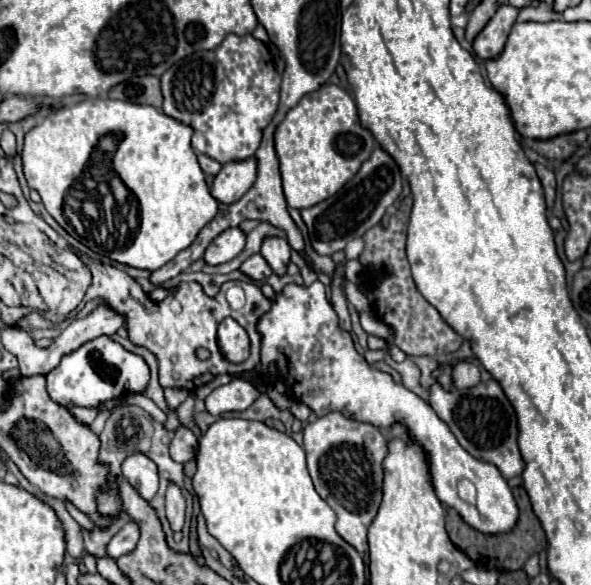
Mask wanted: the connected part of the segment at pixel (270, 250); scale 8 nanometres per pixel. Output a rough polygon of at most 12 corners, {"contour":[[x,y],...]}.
{"contour":[[264,239],[260,253],[278,277],[286,275],[292,247]]}

